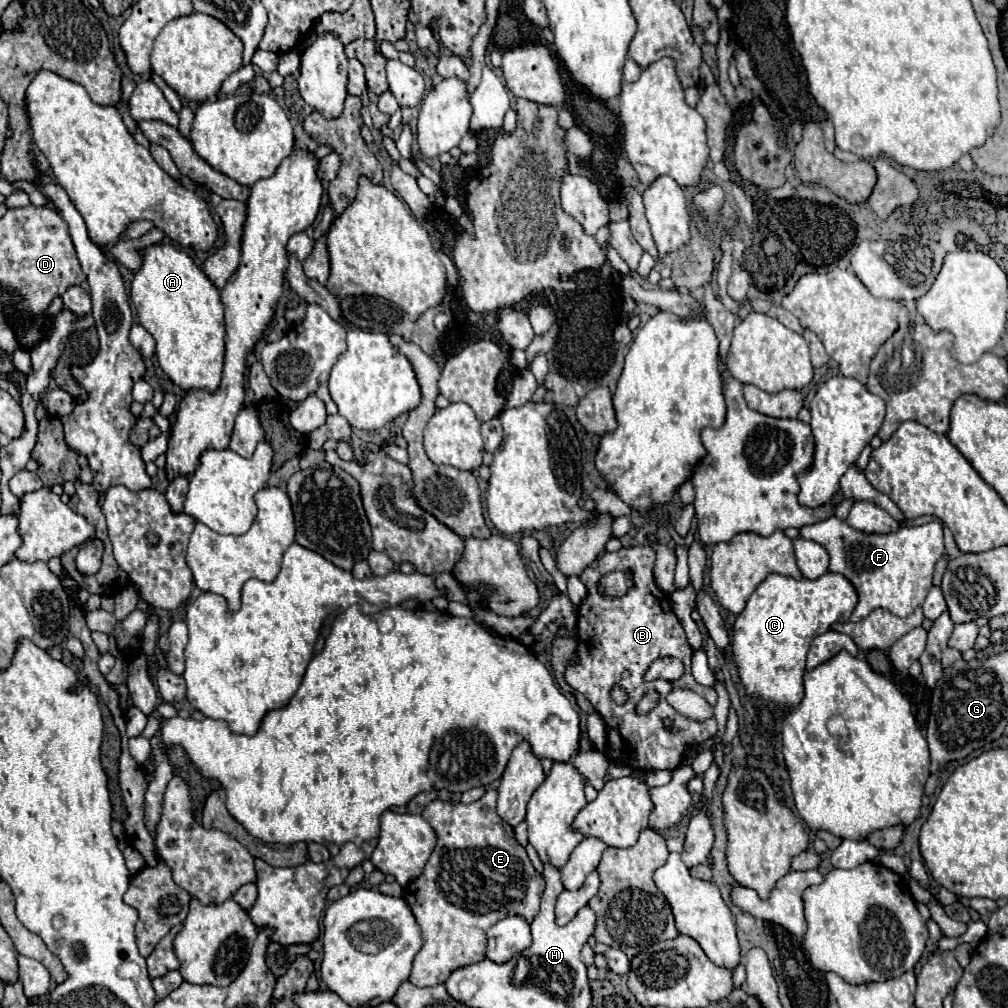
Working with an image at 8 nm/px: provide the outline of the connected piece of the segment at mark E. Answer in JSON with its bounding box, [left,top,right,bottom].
[404,788,544,986]

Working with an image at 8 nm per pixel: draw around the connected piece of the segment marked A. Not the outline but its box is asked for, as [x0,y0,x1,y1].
[130,244,224,392]

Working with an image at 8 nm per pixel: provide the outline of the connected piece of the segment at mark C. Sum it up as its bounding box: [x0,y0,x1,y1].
[732,572,856,708]

